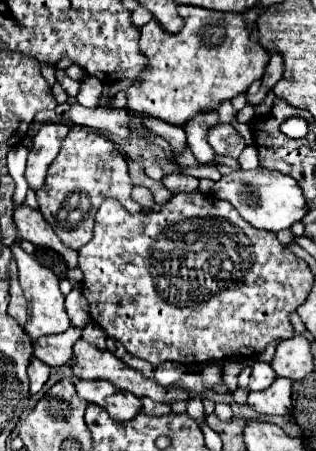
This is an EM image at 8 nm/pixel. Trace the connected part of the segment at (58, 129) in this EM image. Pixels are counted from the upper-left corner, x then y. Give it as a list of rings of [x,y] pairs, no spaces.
[[[43,123],[33,137],[35,147],[29,151],[27,159],[27,169],[25,169],[25,179],[29,183],[29,189],[37,191],[45,183],[47,167],[49,163],[57,157],[61,139],[65,139],[65,133],[69,131],[67,125],[61,123]]]

